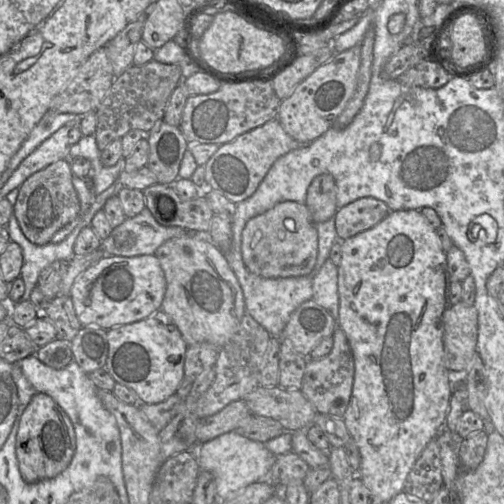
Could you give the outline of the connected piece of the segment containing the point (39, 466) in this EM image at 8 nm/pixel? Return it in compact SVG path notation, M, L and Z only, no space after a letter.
M34 395L21 417L16 437L16 456L23 480L36 483L55 478L70 465L75 450L75 430L67 413L49 395Z

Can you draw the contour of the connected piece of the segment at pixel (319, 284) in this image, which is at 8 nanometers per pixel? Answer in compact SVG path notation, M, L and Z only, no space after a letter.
M328 258L312 279L312 300L337 321L339 315L338 267Z

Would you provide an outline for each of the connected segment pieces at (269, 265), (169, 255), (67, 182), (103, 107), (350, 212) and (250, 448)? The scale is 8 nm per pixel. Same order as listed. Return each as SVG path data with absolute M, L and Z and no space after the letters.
M282 201L251 218L242 231L242 258L247 269L264 278L309 275L318 255L316 224L305 203Z
M187 232L163 243L154 255L166 278L161 310L175 323L187 345L206 342L222 348L237 331L246 313L242 289L224 253L209 239L208 232Z
M62 159L34 173L19 187L13 214L23 235L31 243L38 246L47 245L56 232L77 218L80 201L72 178L70 164Z
M154 59L143 65L133 64L116 76L96 110L97 126L94 136L99 150L104 150L116 139L122 139L131 130L150 132L163 121L170 96L182 80L178 64L161 63Z
M373 197L360 198L339 208L334 216L338 240L346 240L371 229L389 212L385 202Z
M230 431L214 440L198 443L196 447L196 459L200 469L211 472L215 478L216 501L230 500L250 484L268 478L276 457L264 443L246 438L237 431Z

